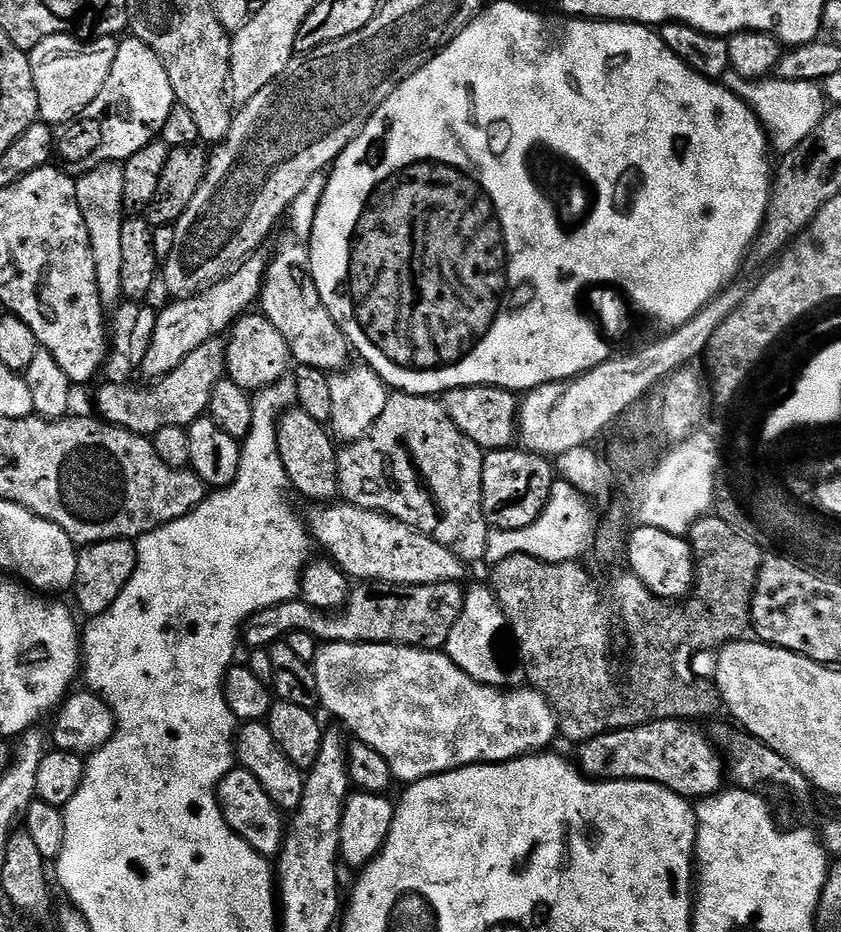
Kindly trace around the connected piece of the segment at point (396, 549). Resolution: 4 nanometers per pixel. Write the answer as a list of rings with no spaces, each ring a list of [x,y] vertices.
[[[332,502],[317,508],[320,509],[310,519],[311,535],[328,550],[327,555],[341,568],[344,575],[353,581],[382,584],[455,584],[463,581],[466,565],[453,554],[451,548],[434,542],[421,532],[415,532],[393,516],[371,512],[368,508],[357,508],[351,502]]]

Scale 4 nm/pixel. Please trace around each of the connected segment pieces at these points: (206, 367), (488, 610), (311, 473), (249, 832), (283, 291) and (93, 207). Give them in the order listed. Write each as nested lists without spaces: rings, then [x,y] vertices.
[[[210,339],[191,352],[168,376],[144,386],[148,388],[139,388],[136,384],[102,385],[96,392],[95,411],[99,419],[149,438],[164,427],[187,429],[208,412],[214,386],[225,379],[224,350],[225,345],[219,339]]]
[[[487,583],[476,584],[464,593],[464,605],[458,622],[454,622],[454,630],[450,630],[450,638],[446,645],[449,658],[454,661],[470,678],[479,684],[499,685],[504,672],[496,665],[496,656],[492,647],[496,644],[496,635],[505,631],[506,621],[500,600]]]
[[[296,406],[281,415],[276,429],[276,441],[288,483],[295,491],[297,488],[308,500],[320,500],[316,502],[332,502],[340,496],[336,461],[338,448],[325,425],[319,424],[310,418],[310,414]]]
[[[239,766],[233,767],[232,771],[223,776],[219,786],[214,789],[214,800],[215,803],[220,803],[217,804],[218,811],[223,814],[226,823],[261,858],[279,857],[280,847],[284,844],[286,835],[286,820],[280,807],[270,798],[270,794],[266,794],[266,790],[262,790],[262,782],[258,782],[258,778],[254,778],[254,774],[250,774]]]
[[[286,232],[276,246],[276,252],[267,263],[265,282],[261,292],[260,307],[263,315],[286,338],[292,360],[297,365],[305,364],[335,374],[349,367],[350,345],[344,332],[326,310],[313,280],[307,245],[292,232]]]
[[[117,161],[102,163],[96,168],[89,169],[76,180],[76,197],[79,210],[82,212],[83,221],[86,222],[87,233],[90,234],[91,253],[94,254],[95,273],[98,274],[98,288],[100,300],[106,306],[112,306],[116,300],[120,300],[122,274],[122,226],[126,219],[126,207],[124,205],[125,174],[124,167]]]

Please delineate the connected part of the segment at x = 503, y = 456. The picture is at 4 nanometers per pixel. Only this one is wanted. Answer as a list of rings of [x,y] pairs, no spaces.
[[[516,446],[489,451],[482,466],[482,510],[489,529],[522,530],[534,523],[550,498],[553,479],[554,464],[549,457],[539,456],[536,452],[521,450]]]

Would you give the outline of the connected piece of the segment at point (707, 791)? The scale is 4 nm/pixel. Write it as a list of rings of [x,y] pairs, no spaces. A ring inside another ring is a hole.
[[[651,720],[636,728],[598,734],[575,749],[575,763],[594,780],[648,780],[661,784],[689,802],[715,796],[725,787],[726,764],[707,735],[683,720]]]

